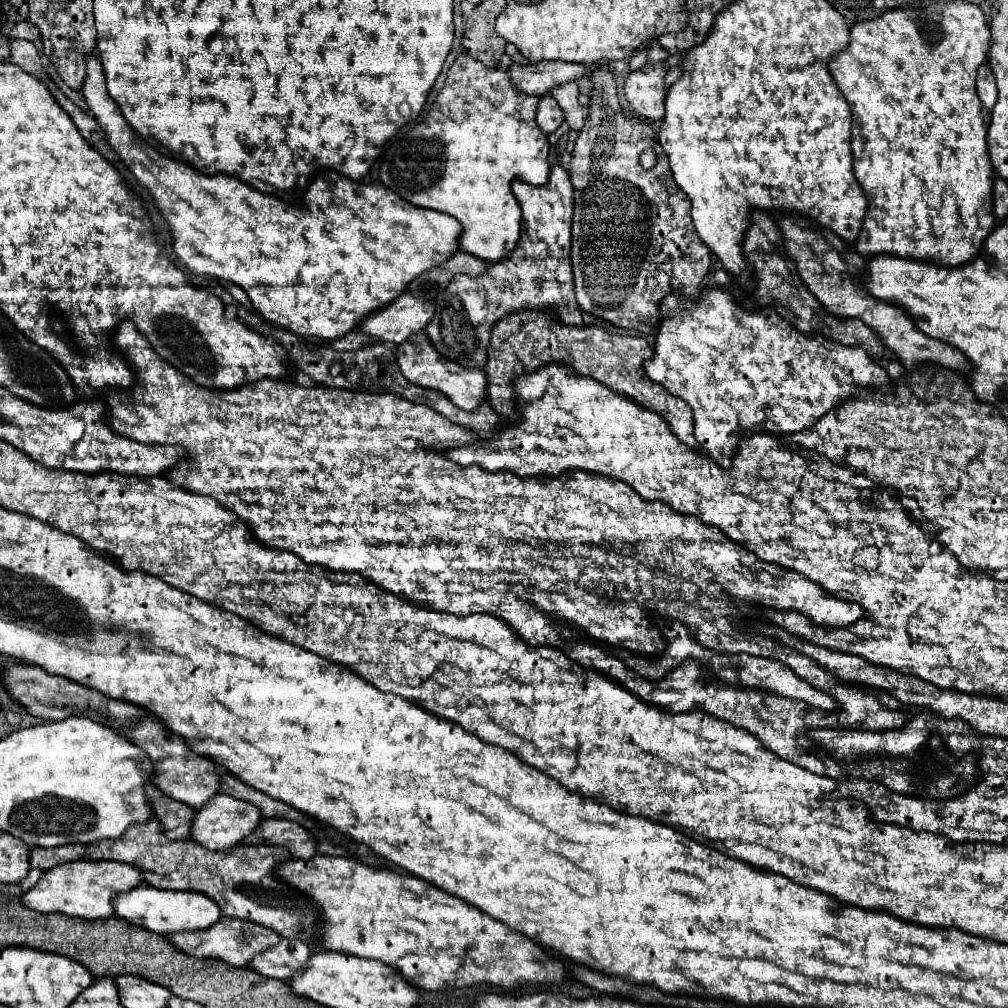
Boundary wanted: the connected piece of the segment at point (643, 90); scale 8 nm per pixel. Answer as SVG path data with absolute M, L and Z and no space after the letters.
M662 63L644 65L642 69L630 71L624 83L624 93L632 109L646 119L662 119L664 117L664 75L666 69Z

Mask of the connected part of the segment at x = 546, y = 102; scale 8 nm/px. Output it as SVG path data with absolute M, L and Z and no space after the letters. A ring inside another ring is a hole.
M542 95L536 111L536 123L540 125L540 131L546 135L554 133L560 127L562 119L564 119L564 113L558 107L558 103L550 95Z

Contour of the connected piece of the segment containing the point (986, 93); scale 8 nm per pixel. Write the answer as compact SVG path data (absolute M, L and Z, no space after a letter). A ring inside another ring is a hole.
M980 65L980 69L978 69L976 91L978 91L978 97L980 97L982 105L990 111L994 107L994 103L996 103L998 89L996 89L996 81L994 81L994 75L990 73L988 65Z

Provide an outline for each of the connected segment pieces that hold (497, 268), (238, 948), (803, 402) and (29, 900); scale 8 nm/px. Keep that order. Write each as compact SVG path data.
M556 163L550 165L550 179L542 187L528 185L520 179L512 181L512 193L516 199L520 199L522 207L522 231L516 249L494 263L488 263L486 273L480 277L468 277L468 275L454 275L454 279L448 283L448 287L442 293L442 301L436 303L436 313L430 321L428 335L434 343L434 347L448 359L464 365L482 369L486 363L486 347L490 341L490 327L510 315L518 309L544 309L544 307L556 307L560 321L566 325L582 325L580 307L574 297L574 279L572 279L572 263L570 263L570 227L572 227L572 209L574 209L574 197L572 197L572 183L566 173L566 169Z
M222 917L216 925L204 931L186 931L186 933L174 933L168 937L174 947L178 947L184 953L190 953L192 957L204 959L204 957L216 957L222 959L234 967L244 967L256 953L270 949L280 941L280 935L264 925L256 925L254 921L240 921L236 917Z
M702 287L698 297L686 297L680 291L668 293L660 303L660 323L654 337L654 355L650 361L644 361L646 375L692 407L694 437L702 451L722 467L728 467L738 447L738 439L732 435L796 433L812 427L824 413L850 397L852 385L890 387L886 371L862 347L846 347L824 335L804 335L782 319L774 307L748 311L722 287Z
M72 861L50 871L44 871L42 879L28 893L22 895L22 903L40 913L66 913L84 919L108 919L114 915L112 901L120 893L130 893L144 883L144 873L132 863L120 861Z

